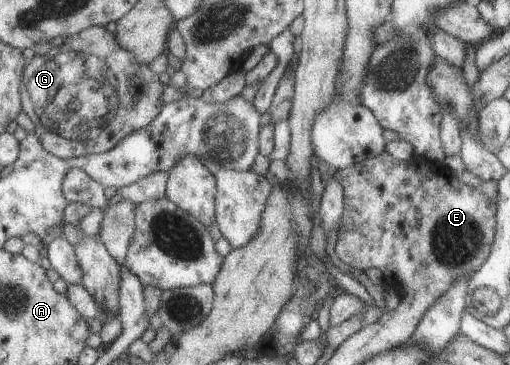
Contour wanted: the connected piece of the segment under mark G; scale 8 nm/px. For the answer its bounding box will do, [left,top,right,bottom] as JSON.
[20,26,165,159]

